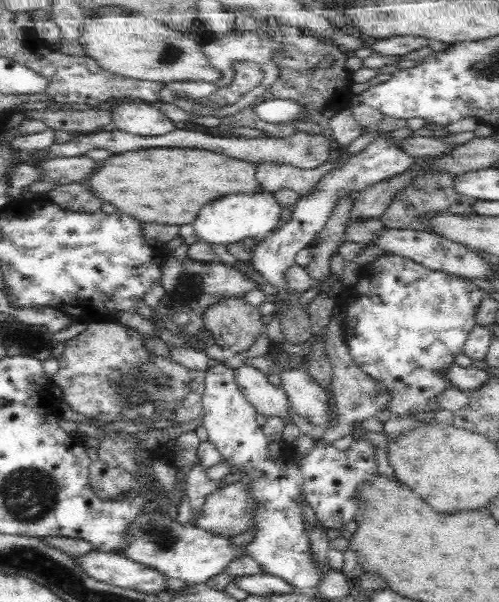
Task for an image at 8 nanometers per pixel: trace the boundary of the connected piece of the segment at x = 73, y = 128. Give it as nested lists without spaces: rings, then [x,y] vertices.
[[[93,107],[87,111],[25,111],[29,119],[44,121],[48,128],[63,129],[71,134],[93,134],[100,131],[102,125],[111,121],[111,113]]]

